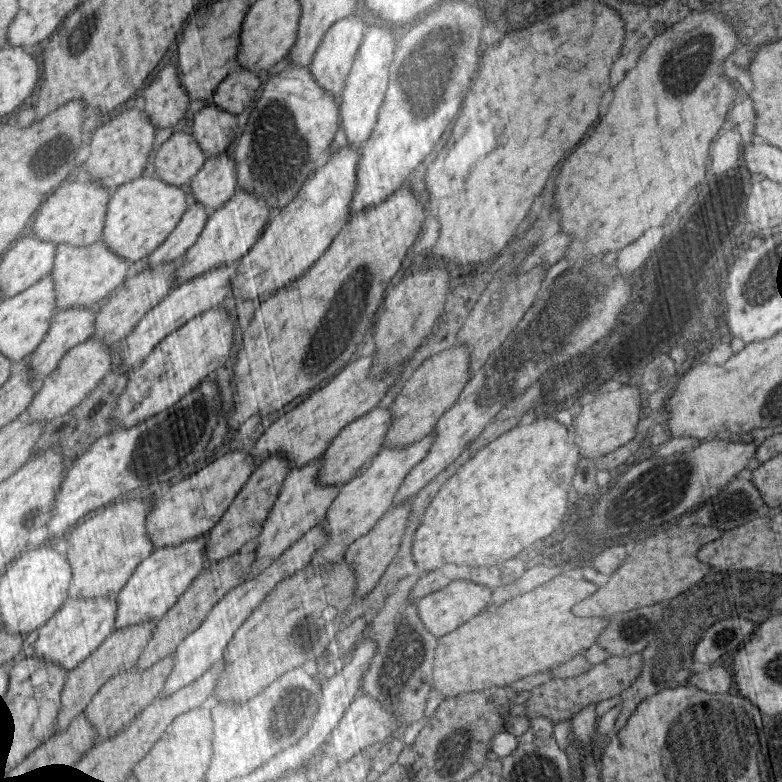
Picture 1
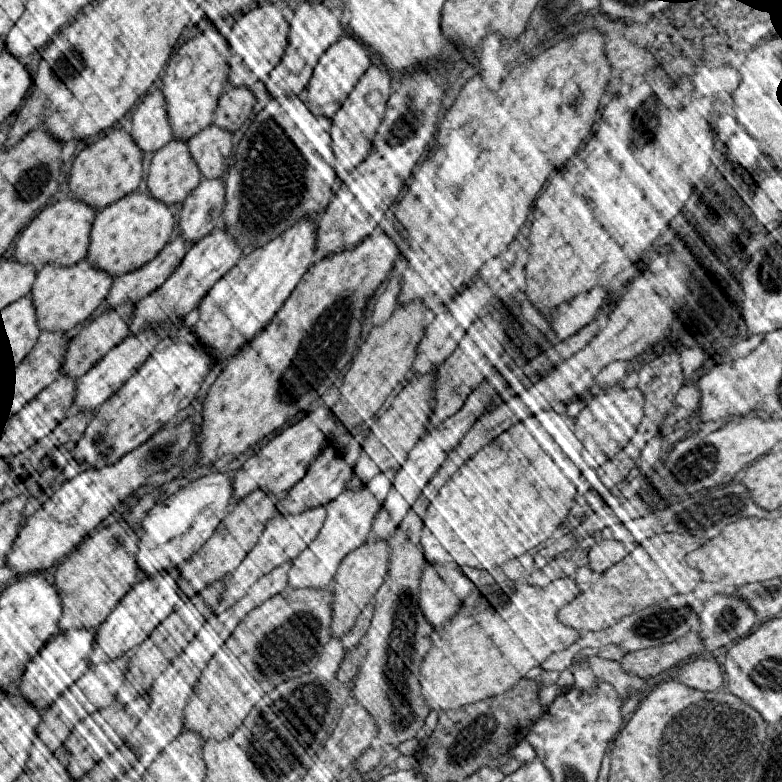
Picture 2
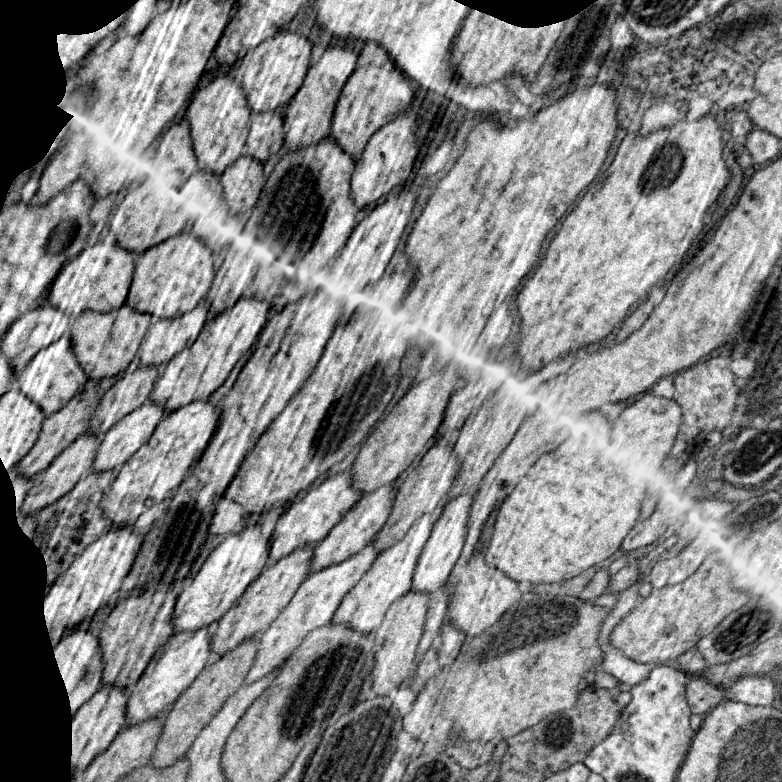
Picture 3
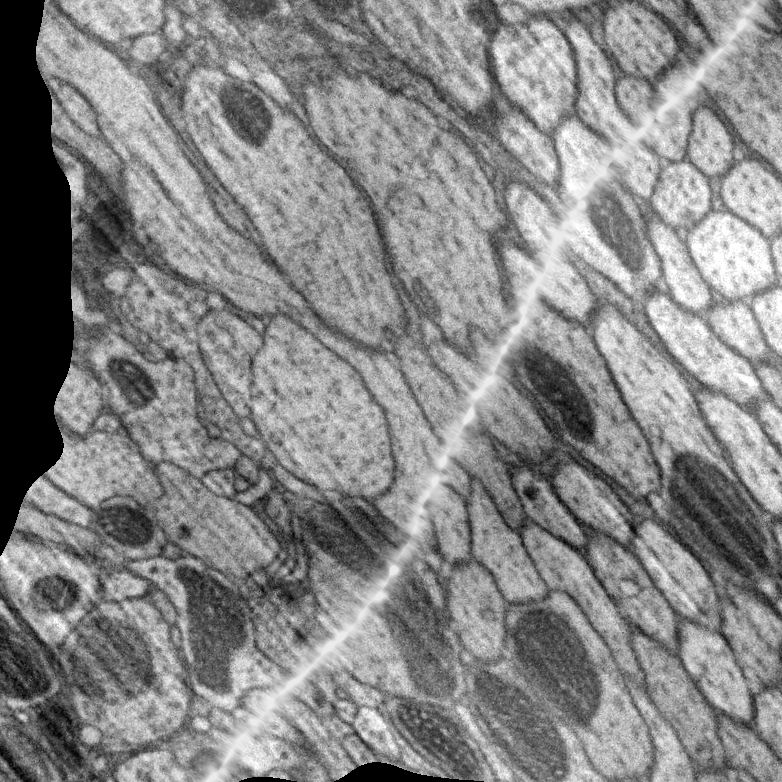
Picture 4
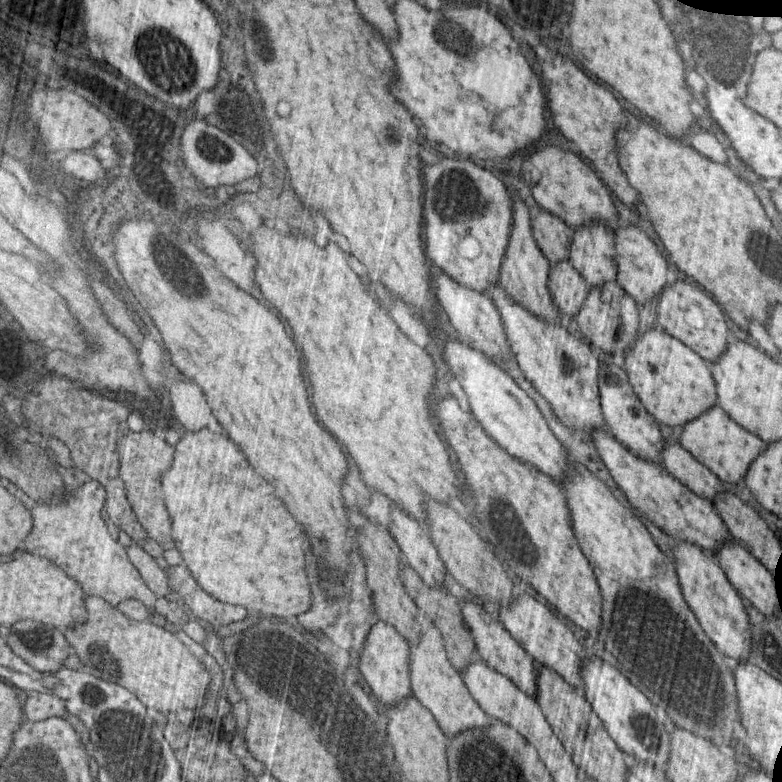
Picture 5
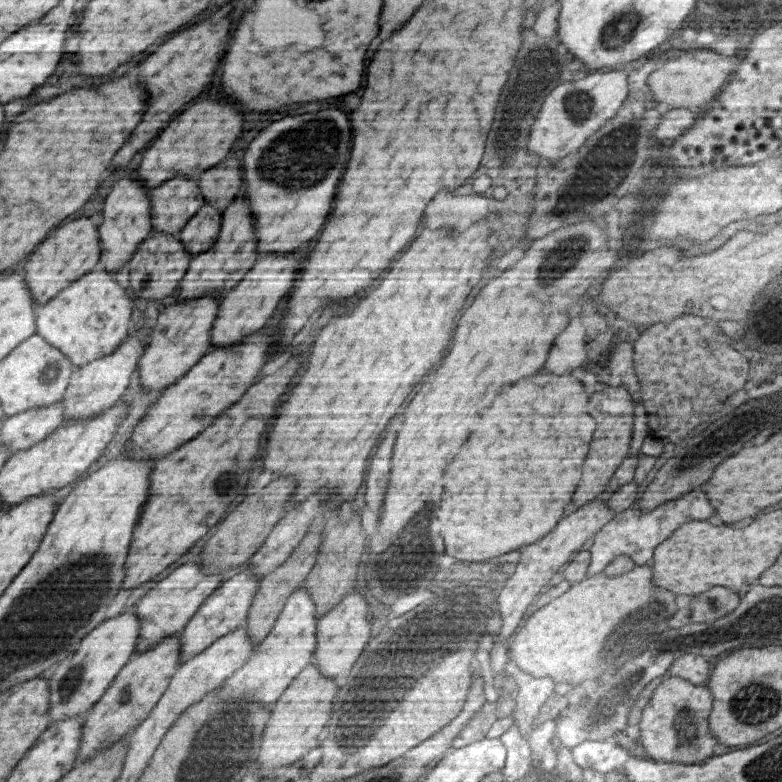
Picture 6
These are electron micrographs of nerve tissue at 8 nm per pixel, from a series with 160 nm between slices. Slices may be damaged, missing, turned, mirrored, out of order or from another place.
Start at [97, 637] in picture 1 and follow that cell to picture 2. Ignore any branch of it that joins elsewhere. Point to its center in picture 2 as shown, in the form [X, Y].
[64, 658]

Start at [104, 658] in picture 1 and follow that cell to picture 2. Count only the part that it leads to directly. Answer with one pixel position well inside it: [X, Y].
[98, 686]

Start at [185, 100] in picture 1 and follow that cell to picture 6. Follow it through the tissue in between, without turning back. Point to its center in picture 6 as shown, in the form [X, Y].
[126, 222]

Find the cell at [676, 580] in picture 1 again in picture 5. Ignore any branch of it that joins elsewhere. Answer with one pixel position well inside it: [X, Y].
[153, 664]

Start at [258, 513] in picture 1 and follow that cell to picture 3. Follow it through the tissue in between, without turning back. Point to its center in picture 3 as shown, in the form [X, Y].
[266, 596]

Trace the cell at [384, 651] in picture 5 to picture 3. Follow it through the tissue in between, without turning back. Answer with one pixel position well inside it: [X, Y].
[444, 546]

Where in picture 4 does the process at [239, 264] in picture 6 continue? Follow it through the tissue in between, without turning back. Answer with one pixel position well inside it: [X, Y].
[597, 108]

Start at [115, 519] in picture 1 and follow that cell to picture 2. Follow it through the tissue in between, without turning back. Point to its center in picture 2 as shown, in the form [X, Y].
[90, 581]

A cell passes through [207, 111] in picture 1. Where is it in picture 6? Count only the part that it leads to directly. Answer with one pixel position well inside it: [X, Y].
[199, 234]

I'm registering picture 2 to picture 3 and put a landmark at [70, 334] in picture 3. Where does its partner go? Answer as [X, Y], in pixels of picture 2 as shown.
[16, 311]

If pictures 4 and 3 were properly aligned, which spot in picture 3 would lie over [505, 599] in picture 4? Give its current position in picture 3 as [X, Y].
[364, 657]

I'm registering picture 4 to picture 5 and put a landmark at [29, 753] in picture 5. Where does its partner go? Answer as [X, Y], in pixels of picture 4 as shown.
[110, 631]

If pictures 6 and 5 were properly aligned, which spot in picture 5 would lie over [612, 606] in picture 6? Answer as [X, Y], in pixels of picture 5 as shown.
[132, 649]

